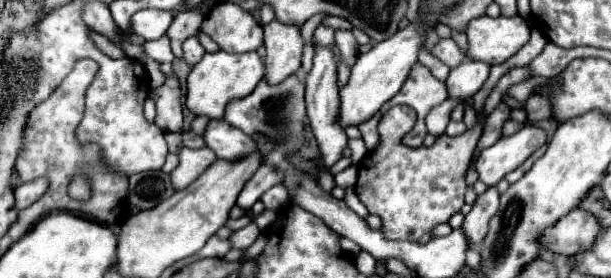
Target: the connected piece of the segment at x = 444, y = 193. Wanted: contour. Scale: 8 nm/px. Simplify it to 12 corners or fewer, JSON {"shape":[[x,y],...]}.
{"shape":[[379,121],[355,193],[387,239],[419,241],[461,211],[481,123],[433,147]]}

